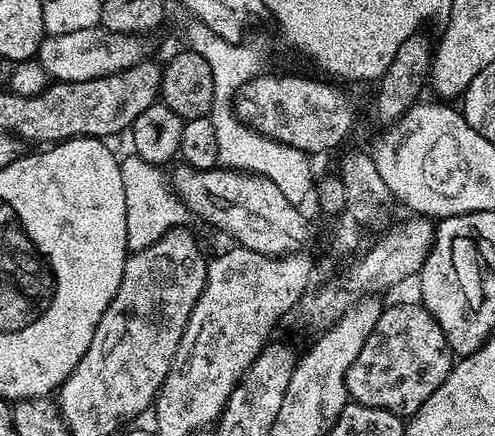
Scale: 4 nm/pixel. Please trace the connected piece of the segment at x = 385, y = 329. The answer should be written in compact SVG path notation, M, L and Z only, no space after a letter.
M420 301L401 302L398 306L386 305L366 344L355 362L347 369L346 392L360 406L383 408L392 414L414 414L447 380L453 371L455 355L443 336L443 328Z

